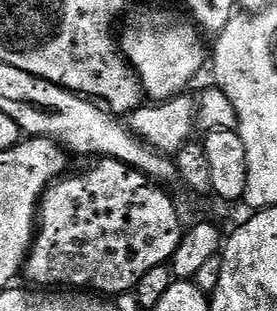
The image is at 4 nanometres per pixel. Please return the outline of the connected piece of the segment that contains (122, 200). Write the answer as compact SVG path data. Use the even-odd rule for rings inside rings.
M98 159L93 162L95 165L91 169L86 169L83 173L71 172L63 176L54 184L46 188L46 194L42 196L42 203L38 206L38 224L34 234L34 245L26 257L24 266L24 277L27 277L29 284L34 287L69 287L74 291L89 291L94 295L114 295L110 293L126 293L137 290L140 279L144 279L147 271L152 271L152 267L160 267L167 264L173 258L176 247L180 247L180 239L184 232L184 226L178 218L179 206L173 199L165 193L165 188L159 187L151 182L146 174L139 169L133 169L122 161L113 159Z

